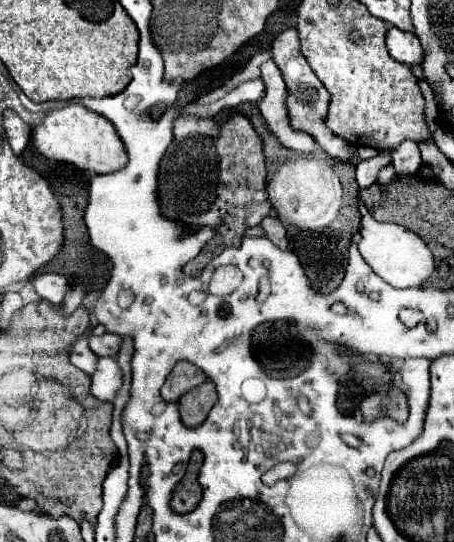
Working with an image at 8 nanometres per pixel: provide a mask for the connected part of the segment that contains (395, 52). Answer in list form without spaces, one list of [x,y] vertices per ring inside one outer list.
[[[390,27],[386,33],[386,47],[390,57],[396,59],[398,63],[404,63],[408,67],[422,65],[424,51],[422,51],[420,39],[414,33]]]

